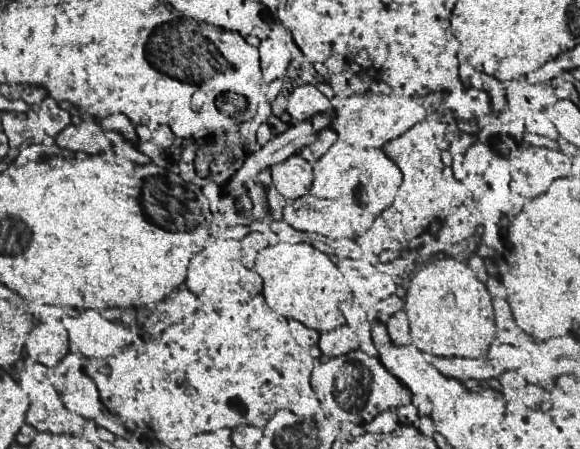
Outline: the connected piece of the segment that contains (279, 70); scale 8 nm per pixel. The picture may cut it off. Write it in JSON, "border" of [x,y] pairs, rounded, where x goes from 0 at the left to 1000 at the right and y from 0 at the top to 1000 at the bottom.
{"border":[[[452,89],[448,98],[448,160],[452,183],[466,187],[479,174],[486,174],[500,147],[500,111],[490,94],[476,89]]]}

